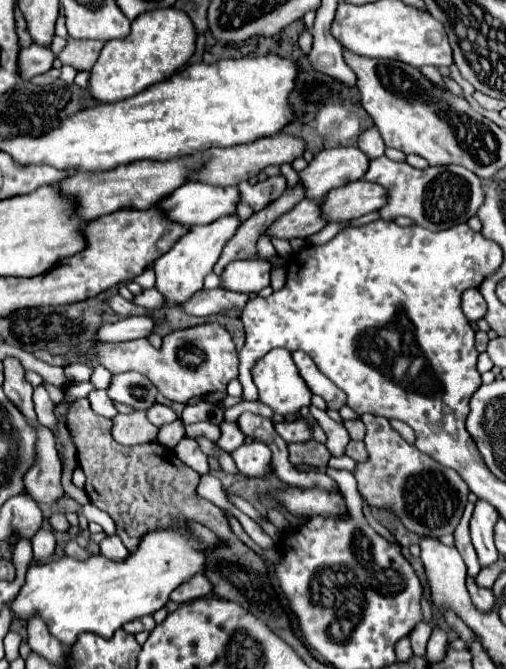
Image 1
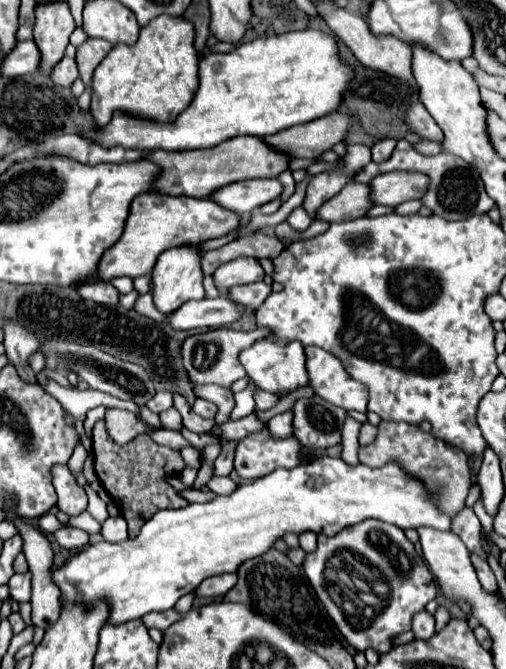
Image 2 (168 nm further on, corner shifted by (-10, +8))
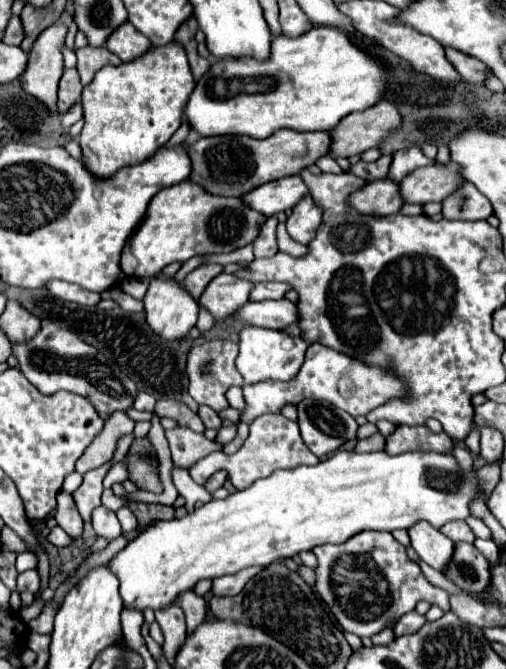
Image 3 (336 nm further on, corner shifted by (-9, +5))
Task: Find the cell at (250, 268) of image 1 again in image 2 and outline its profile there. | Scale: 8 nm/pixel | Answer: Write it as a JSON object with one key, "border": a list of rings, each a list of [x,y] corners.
{"border":[[[253,257],[235,259],[231,263],[225,263],[223,267],[219,267],[219,271],[213,273],[215,287],[223,295],[227,295],[229,289],[235,285],[247,285],[247,283],[255,283],[261,279],[263,279],[263,269]]]}

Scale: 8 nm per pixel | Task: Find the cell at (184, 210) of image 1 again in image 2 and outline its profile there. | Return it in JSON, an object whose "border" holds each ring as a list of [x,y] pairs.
{"border":[[[251,179],[221,187],[211,195],[211,199],[223,205],[225,209],[231,209],[247,217],[251,215],[253,209],[273,199],[279,199],[281,193],[283,193],[283,185],[279,179]]]}

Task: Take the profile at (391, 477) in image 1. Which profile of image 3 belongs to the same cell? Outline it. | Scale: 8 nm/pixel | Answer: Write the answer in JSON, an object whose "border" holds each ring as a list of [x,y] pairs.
{"border":[[[398,426],[390,436],[386,436],[386,454],[402,452],[438,452],[452,454],[454,442],[448,434],[434,434],[426,426]]]}

